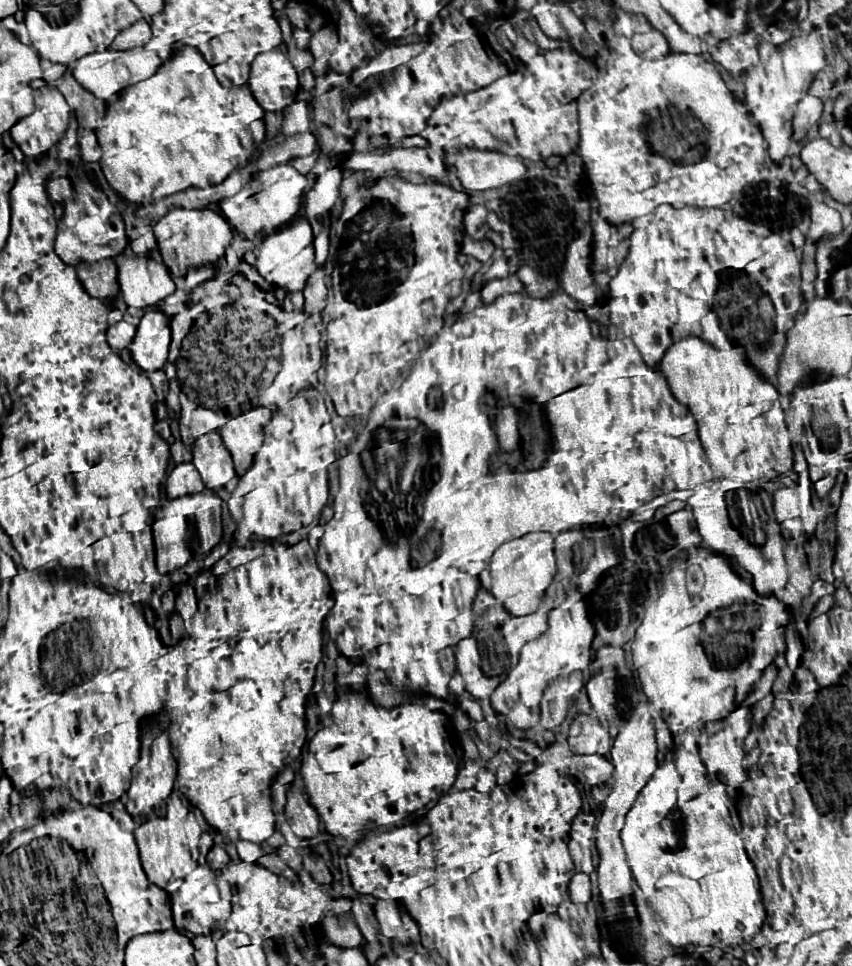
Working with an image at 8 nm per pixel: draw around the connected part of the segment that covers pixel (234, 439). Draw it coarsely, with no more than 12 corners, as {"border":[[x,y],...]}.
{"border":[[256,407],[230,419],[222,441],[242,475],[258,455],[272,411]]}

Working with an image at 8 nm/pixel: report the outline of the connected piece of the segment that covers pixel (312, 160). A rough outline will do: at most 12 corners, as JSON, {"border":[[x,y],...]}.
{"border":[[319,149],[307,157],[294,158],[290,163],[306,175],[316,165]]}

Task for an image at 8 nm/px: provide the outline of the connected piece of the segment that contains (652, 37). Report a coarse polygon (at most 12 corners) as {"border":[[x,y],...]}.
{"border":[[658,31],[632,37],[632,47],[648,59],[670,53],[668,41]]}

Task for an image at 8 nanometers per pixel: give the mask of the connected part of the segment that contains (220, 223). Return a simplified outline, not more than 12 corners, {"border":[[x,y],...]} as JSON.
{"border":[[170,207],[154,225],[166,267],[222,259],[234,237],[210,209]]}

